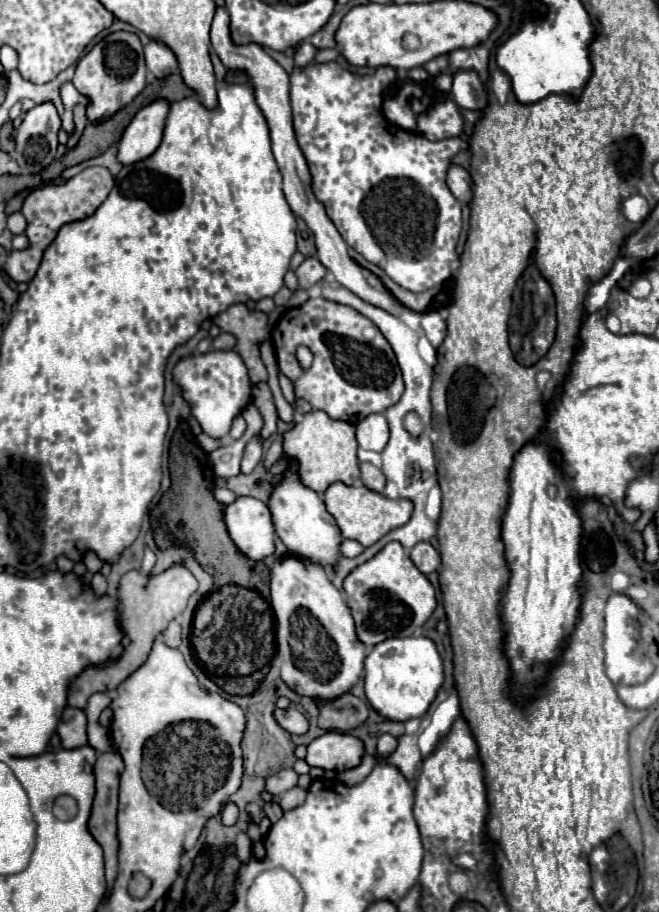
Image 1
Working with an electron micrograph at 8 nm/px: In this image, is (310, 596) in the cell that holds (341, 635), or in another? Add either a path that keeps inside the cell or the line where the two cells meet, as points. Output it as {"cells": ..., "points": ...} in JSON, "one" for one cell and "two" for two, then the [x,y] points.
{"cells":"one","points":[[325,616]]}

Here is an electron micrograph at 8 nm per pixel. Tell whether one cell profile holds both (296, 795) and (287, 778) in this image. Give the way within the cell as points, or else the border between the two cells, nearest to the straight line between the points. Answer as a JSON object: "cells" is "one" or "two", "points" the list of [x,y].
{"cells":"two","points":[[277,798],[279,796],[282,796],[286,791],[292,789],[292,787],[297,786]]}

